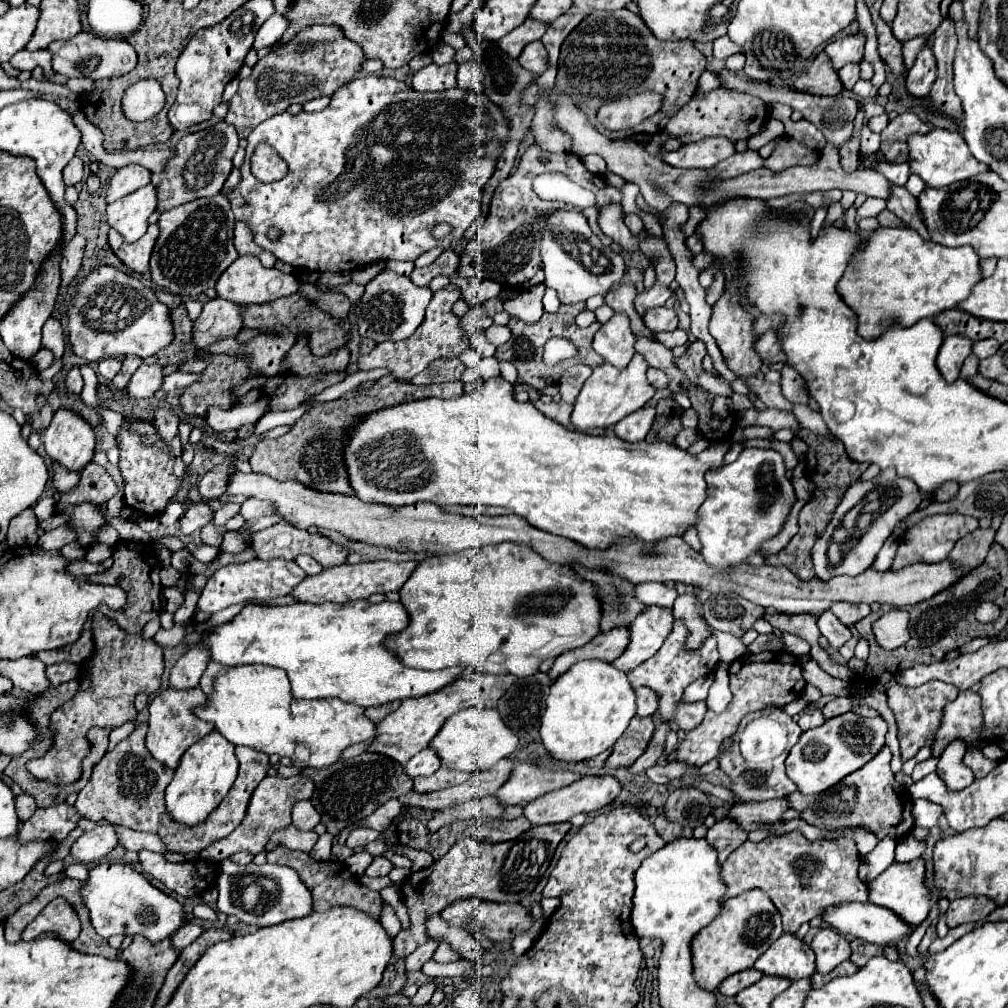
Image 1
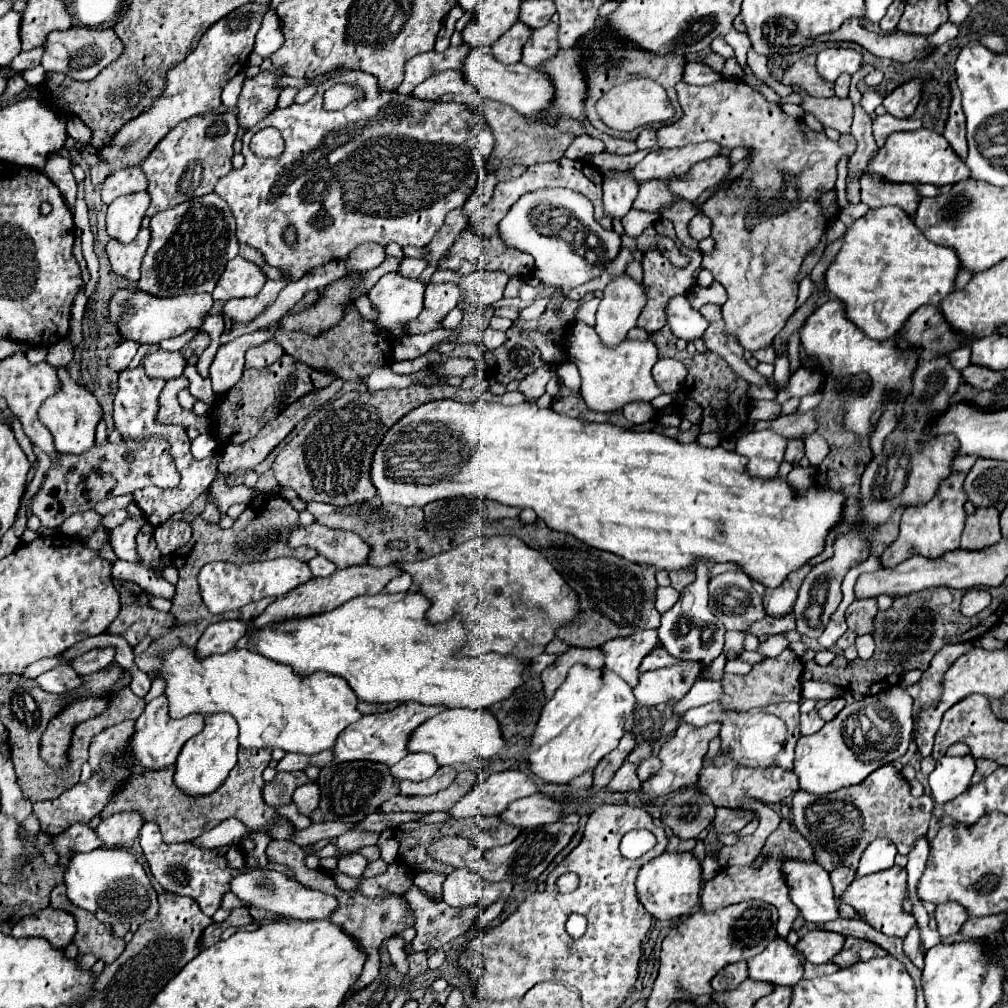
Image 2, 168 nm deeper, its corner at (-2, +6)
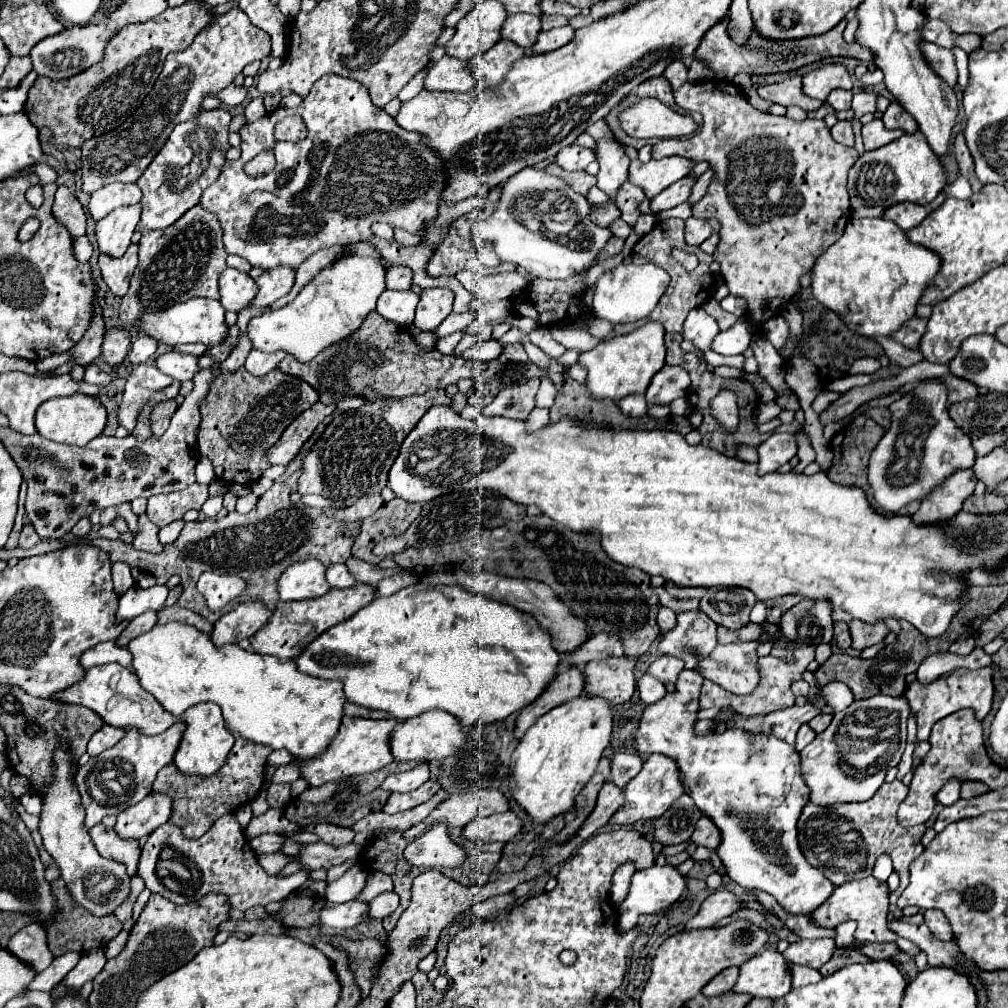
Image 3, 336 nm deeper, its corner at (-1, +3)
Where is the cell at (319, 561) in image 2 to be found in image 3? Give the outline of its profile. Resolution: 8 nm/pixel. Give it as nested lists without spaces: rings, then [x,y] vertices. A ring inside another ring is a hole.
[[[329,565],[327,567],[327,581],[331,587],[353,587],[357,585],[357,579],[349,573],[349,569],[345,565]]]

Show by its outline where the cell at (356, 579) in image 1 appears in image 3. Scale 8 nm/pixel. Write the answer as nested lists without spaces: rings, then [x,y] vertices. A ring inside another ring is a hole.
[[[359,583],[351,589],[331,589],[327,595],[319,597],[319,599],[305,599],[305,601],[289,601],[283,603],[279,601],[275,607],[275,613],[271,617],[271,621],[259,629],[249,641],[255,653],[263,653],[263,655],[275,655],[281,661],[289,661],[295,659],[297,655],[301,655],[301,651],[313,641],[317,639],[321,633],[325,633],[329,627],[353,617],[359,609],[363,609],[369,601],[373,601],[375,597],[375,589],[371,585]]]

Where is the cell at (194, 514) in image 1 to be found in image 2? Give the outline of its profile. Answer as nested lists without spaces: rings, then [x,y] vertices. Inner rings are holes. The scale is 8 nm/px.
[[[218,478],[210,484],[208,498],[214,502],[214,506],[224,514],[232,504],[248,502],[252,494],[252,488],[248,486],[228,486],[224,478]]]

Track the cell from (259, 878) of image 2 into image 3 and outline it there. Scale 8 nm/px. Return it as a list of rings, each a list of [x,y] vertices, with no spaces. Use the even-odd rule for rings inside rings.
[[[349,901],[349,903],[327,903],[321,909],[321,923],[333,929],[353,929],[365,921],[369,913],[367,901]]]

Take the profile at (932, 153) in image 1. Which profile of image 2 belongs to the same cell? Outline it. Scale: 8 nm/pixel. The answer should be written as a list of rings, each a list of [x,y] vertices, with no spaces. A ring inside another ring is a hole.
[[[920,128],[916,132],[892,132],[892,136],[886,140],[878,156],[866,168],[866,172],[882,174],[888,182],[908,182],[908,184],[922,182],[934,186],[954,184],[970,176],[966,162],[954,156],[954,148],[950,148],[950,142],[942,134],[926,128]]]

